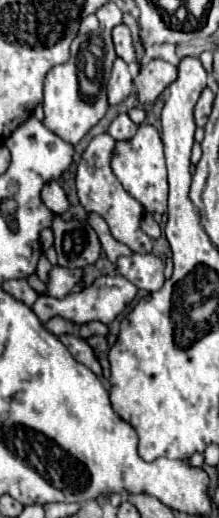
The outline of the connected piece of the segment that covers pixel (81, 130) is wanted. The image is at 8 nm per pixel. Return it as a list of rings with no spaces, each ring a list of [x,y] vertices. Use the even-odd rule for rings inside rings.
[[[78,36],[76,42],[72,42],[72,56],[66,64],[60,64],[60,66],[54,66],[46,80],[44,80],[44,110],[46,110],[46,116],[42,120],[42,124],[54,132],[56,136],[60,136],[64,142],[76,146],[106,114],[108,110],[108,98],[106,98],[106,92],[102,90],[96,100],[90,104],[90,102],[84,102],[82,96],[80,96],[80,84],[78,84],[78,64],[76,64],[76,58],[78,58],[78,52],[82,50],[82,44],[86,44],[88,38],[86,36]]]

